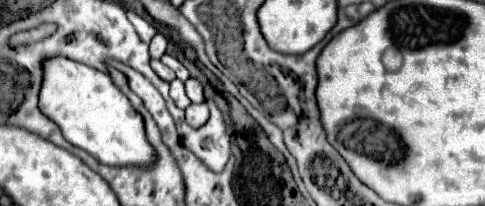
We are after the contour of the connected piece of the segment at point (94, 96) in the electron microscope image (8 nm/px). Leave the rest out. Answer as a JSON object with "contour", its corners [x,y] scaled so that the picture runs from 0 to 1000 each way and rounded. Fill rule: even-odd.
{"contour":[[[132,272],[91,291],[82,544],[120,602],[148,709],[186,738],[210,796],[305,806],[322,777],[322,748],[297,660],[293,563],[272,524],[264,476],[235,417],[219,350]]]}

